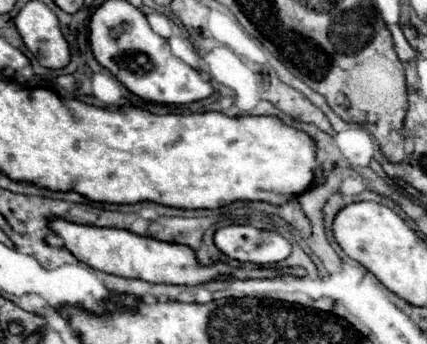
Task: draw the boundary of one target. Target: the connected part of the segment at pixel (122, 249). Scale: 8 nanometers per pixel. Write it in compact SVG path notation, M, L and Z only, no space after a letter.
M62 219L50 221L52 231L62 237L64 247L82 263L120 277L136 277L150 283L174 283L174 285L198 285L204 281L210 281L218 275L230 275L238 279L248 277L274 277L276 269L257 267L254 269L234 269L224 263L214 263L208 267L198 265L194 251L184 245L168 245L164 241L152 241L150 237L136 237L134 233L128 233L124 229L96 229L92 225L76 225Z

